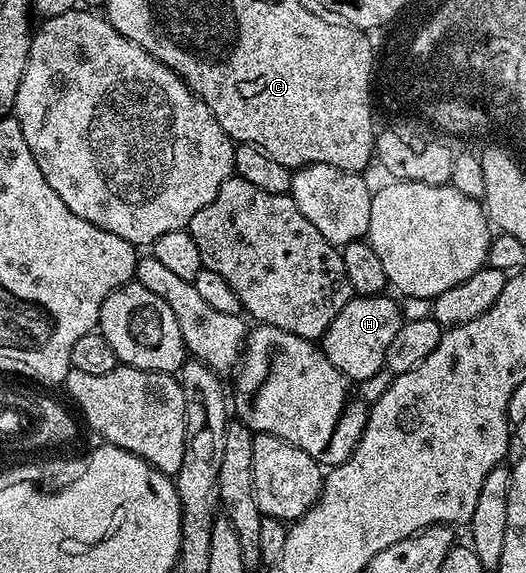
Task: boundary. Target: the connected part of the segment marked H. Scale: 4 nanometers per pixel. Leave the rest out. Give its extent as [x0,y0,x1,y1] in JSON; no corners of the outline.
[322,293,404,383]

